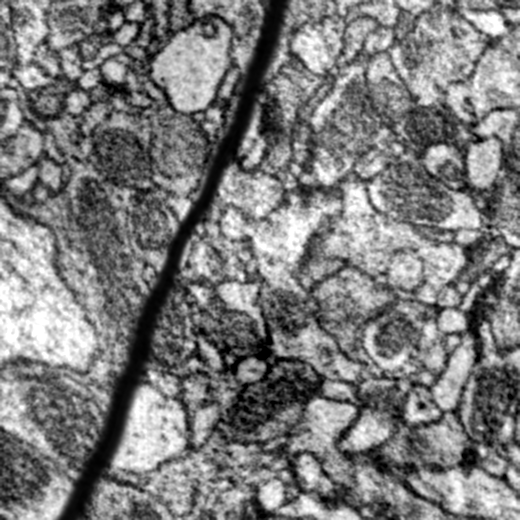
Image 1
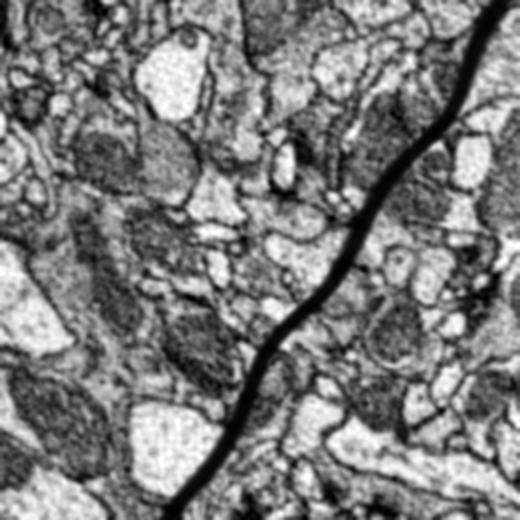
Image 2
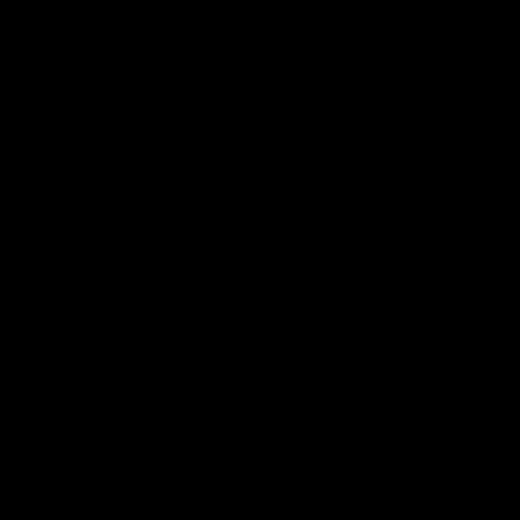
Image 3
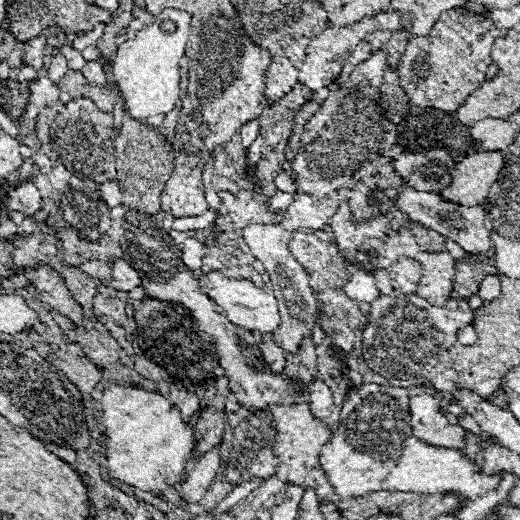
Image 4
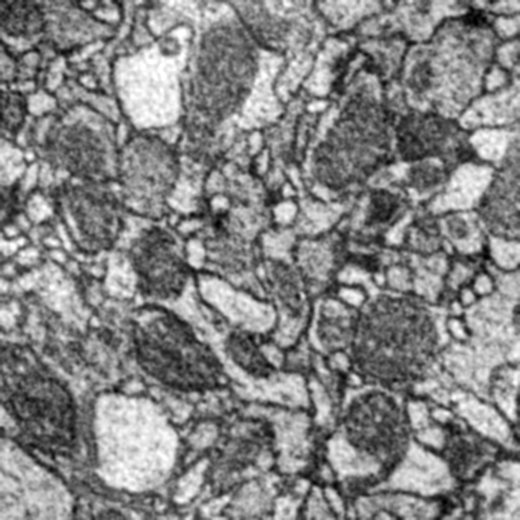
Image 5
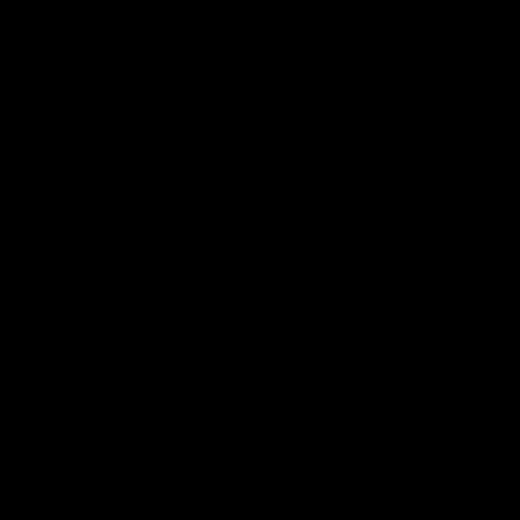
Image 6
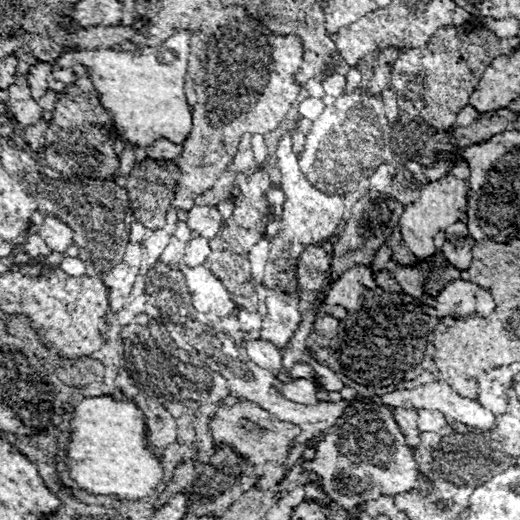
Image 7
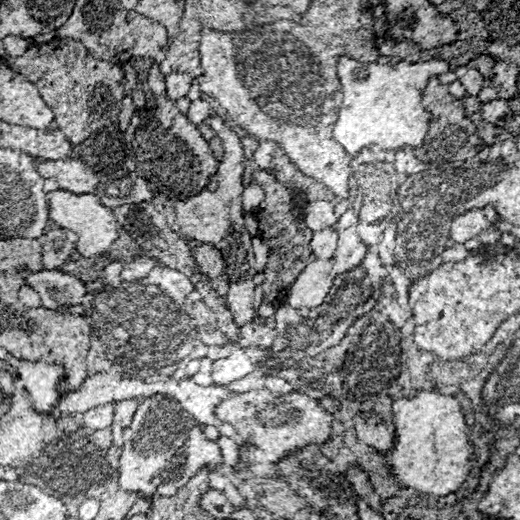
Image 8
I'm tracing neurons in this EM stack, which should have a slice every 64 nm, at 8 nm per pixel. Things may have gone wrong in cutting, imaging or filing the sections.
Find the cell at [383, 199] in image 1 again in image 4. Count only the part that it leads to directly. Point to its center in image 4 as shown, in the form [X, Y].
[465, 225]

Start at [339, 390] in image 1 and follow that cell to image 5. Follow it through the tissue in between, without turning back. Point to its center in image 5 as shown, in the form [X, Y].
[320, 397]

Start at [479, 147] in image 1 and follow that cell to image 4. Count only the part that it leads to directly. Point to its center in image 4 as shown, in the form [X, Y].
[474, 177]

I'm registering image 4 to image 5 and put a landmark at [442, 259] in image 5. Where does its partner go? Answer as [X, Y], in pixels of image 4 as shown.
[445, 261]

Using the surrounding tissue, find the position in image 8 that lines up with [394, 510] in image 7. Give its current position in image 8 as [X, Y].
[127, 508]

